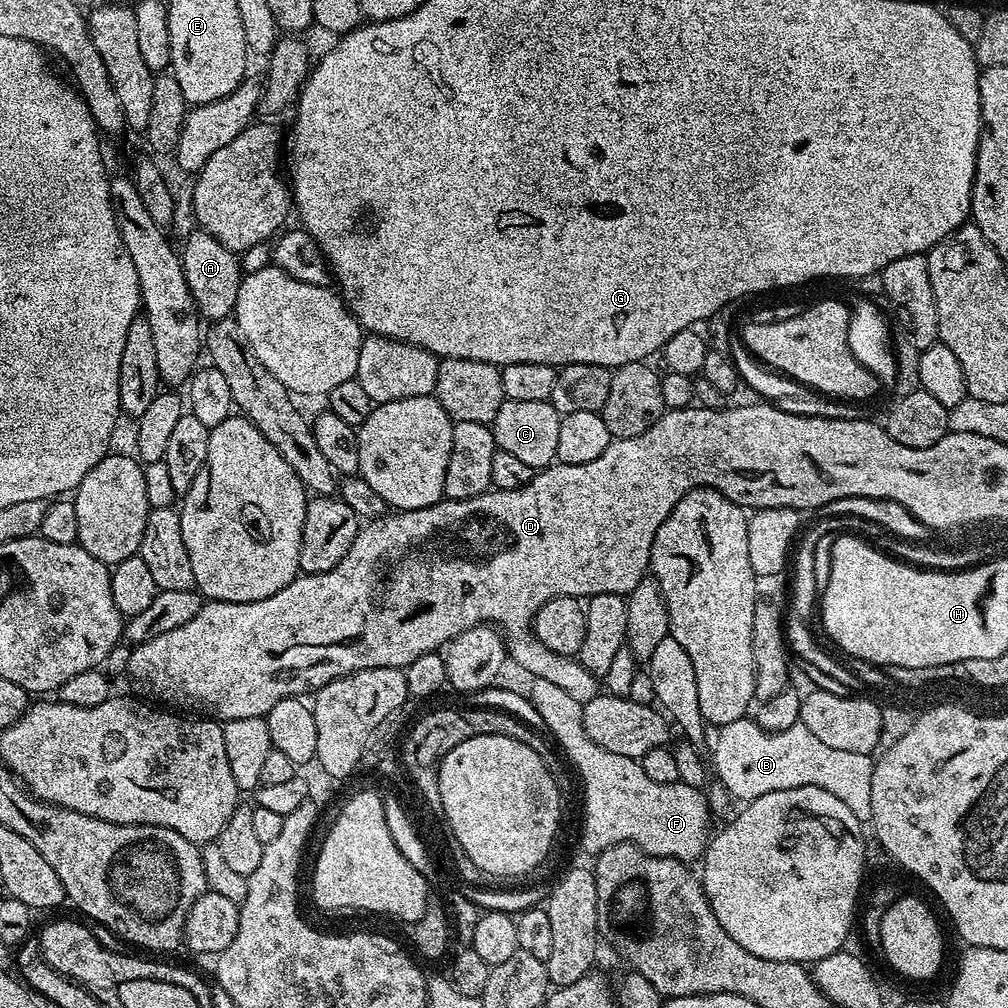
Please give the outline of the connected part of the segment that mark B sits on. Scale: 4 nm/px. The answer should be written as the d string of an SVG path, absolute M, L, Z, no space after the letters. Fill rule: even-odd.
M744 717L742 719L736 719L734 722L721 725L717 732L719 733L717 734L716 740L714 742L714 750L712 752L712 760L710 756L710 762L715 777L716 774L718 776L717 781L723 787L725 787L725 789L727 789L728 793L733 799L738 800L738 798L740 798L740 801L747 802L753 800L756 797L761 797L762 794L773 793L774 790L797 789L798 786L816 786L818 789L828 790L830 794L846 803L846 806L848 806L850 810L853 811L854 816L858 818L862 824L866 824L871 821L872 811L870 810L870 785L871 779L873 778L874 760L870 754L855 754L849 752L848 750L831 749L830 746L825 746L822 742L819 742L818 738L814 738L814 736L810 734L809 730L807 730L807 728L805 728L804 724L802 723L797 723L794 726L788 728L788 730L770 733L761 729L761 727L759 727L757 722L755 722L753 719Z

